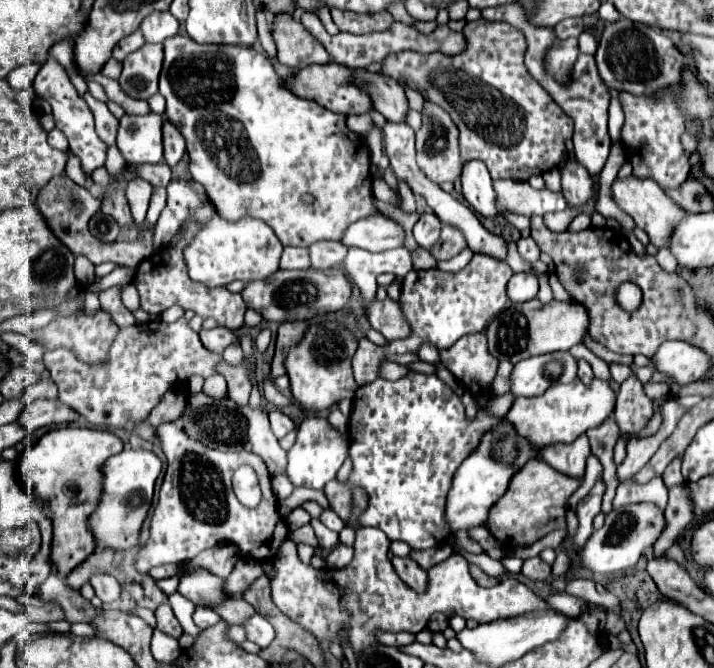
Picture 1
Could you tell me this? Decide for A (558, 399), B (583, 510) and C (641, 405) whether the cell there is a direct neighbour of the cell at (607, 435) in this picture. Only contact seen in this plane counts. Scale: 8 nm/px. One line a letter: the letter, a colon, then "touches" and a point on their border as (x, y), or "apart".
A: touches (598, 425)
B: touches (604, 492)
C: touches (617, 424)

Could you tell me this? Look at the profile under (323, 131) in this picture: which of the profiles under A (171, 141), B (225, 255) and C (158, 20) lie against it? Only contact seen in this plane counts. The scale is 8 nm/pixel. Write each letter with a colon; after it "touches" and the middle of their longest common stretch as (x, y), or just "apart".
A: touches (180, 132)
B: touches (254, 218)
C: touches (170, 37)

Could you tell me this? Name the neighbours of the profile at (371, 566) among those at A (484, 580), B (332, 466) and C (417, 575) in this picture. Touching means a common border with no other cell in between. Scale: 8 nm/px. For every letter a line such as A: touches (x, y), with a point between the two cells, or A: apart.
A: touches (479, 584)
B: apart
C: touches (405, 582)

